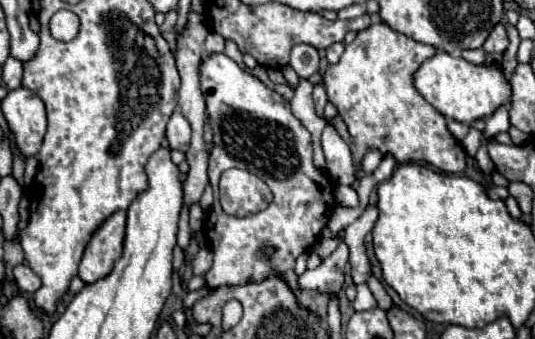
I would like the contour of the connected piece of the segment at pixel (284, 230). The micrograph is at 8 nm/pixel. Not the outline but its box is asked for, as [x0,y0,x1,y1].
[200,52,334,288]

